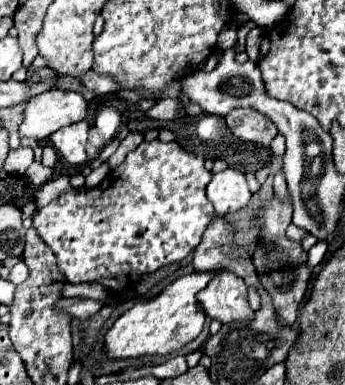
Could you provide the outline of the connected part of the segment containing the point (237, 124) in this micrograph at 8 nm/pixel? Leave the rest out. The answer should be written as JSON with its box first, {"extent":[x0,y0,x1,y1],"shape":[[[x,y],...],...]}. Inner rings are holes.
{"extent":[225,110,277,146],"shape":[[[233,110],[225,118],[229,130],[247,142],[255,142],[261,146],[269,146],[271,140],[277,136],[277,128],[267,116],[255,112],[255,110]]]}

